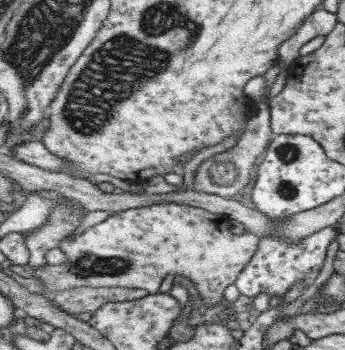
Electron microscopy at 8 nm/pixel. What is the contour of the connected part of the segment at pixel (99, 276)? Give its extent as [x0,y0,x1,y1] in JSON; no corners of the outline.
[34,202,258,308]

